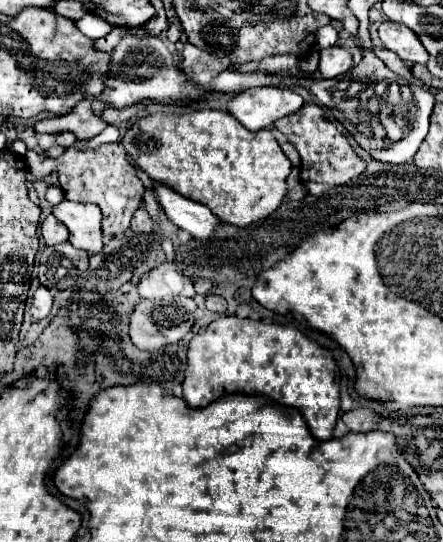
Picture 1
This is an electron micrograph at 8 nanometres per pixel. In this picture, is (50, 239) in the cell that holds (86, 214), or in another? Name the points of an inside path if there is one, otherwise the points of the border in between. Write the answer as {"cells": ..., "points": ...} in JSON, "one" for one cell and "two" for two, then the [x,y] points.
{"cells":"two","points":[[52,213],[53,216],[57,218],[57,220],[60,220],[67,227],[69,233],[68,241]]}

